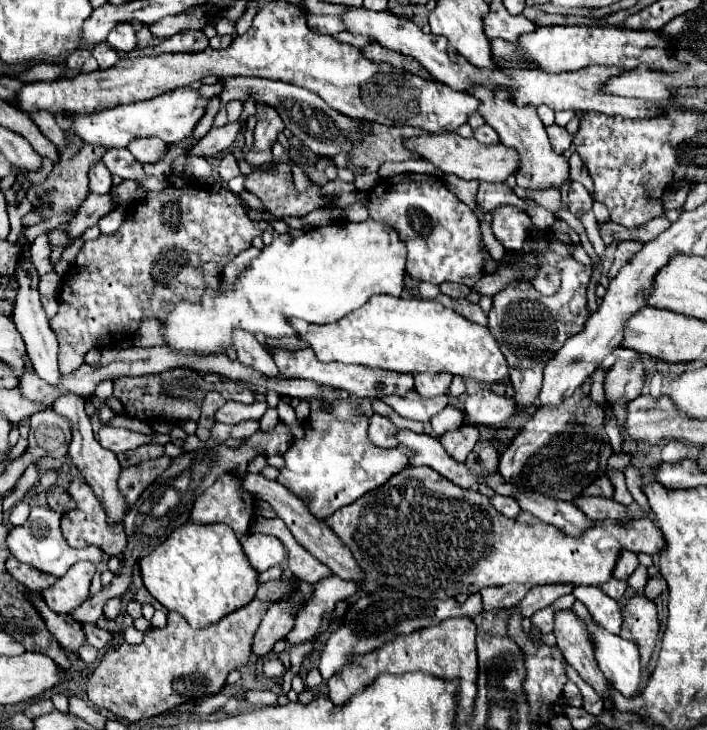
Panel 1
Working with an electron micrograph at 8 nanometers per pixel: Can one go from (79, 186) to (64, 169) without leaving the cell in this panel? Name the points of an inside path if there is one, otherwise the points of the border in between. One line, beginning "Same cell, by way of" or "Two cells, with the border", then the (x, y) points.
Same cell, by way of (72, 178)

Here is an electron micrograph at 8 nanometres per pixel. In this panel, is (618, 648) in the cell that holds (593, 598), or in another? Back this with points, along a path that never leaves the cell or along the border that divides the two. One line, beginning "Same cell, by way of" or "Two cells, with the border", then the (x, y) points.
Two cells, with the border (577, 601), (582, 601), (587, 606), (593, 621), (598, 626), (603, 627), (610, 634), (620, 635)

